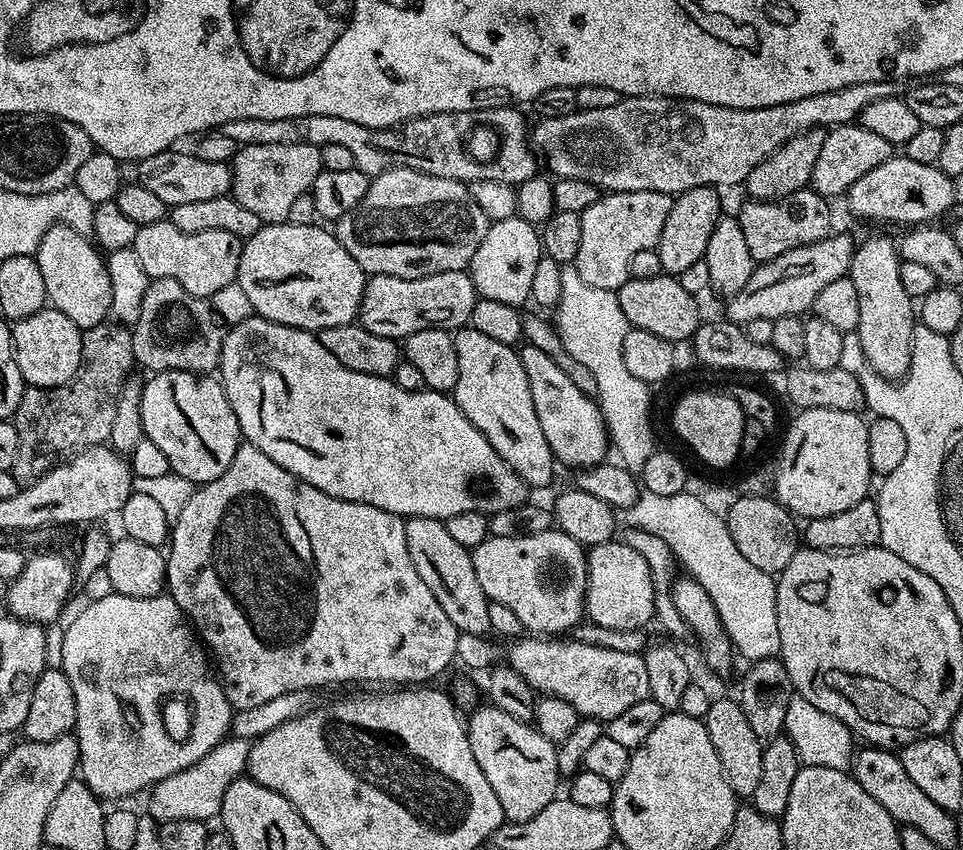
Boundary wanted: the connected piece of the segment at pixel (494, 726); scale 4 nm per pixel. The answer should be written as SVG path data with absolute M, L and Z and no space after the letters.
M485 703L484 706L477 707L471 713L473 716L466 720L474 762L482 766L482 774L486 774L490 790L494 790L494 795L498 797L505 821L510 824L526 822L534 818L538 810L550 806L550 802L557 799L556 787L562 783L556 757L557 745L542 738L531 723L511 717L492 703Z

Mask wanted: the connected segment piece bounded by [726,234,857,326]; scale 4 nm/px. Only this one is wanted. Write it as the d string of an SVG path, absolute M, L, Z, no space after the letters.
M833 234L825 240L786 250L786 254L773 260L757 263L750 274L750 282L746 282L738 294L727 297L727 319L742 326L746 322L754 322L754 318L777 320L783 316L803 317L811 309L818 290L834 282L834 278L849 275L856 245L855 239Z

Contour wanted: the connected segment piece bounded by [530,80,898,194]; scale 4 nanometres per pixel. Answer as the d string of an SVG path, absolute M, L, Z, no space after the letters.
M887 80L862 82L842 90L798 98L798 102L765 108L727 108L697 100L677 100L671 96L626 96L614 106L605 106L602 110L582 108L562 118L537 119L537 124L533 123L530 128L530 143L539 159L552 167L553 177L585 180L605 193L646 190L679 194L698 186L719 189L720 184L743 185L750 170L790 138L811 128L831 130L838 124L853 123L870 102L897 95L896 88L895 83Z

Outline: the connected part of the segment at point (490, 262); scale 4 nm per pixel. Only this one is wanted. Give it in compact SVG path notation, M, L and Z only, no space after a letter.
M515 215L505 220L493 220L486 230L486 238L474 250L470 275L477 293L483 299L524 306L530 300L534 270L542 255L537 225Z

